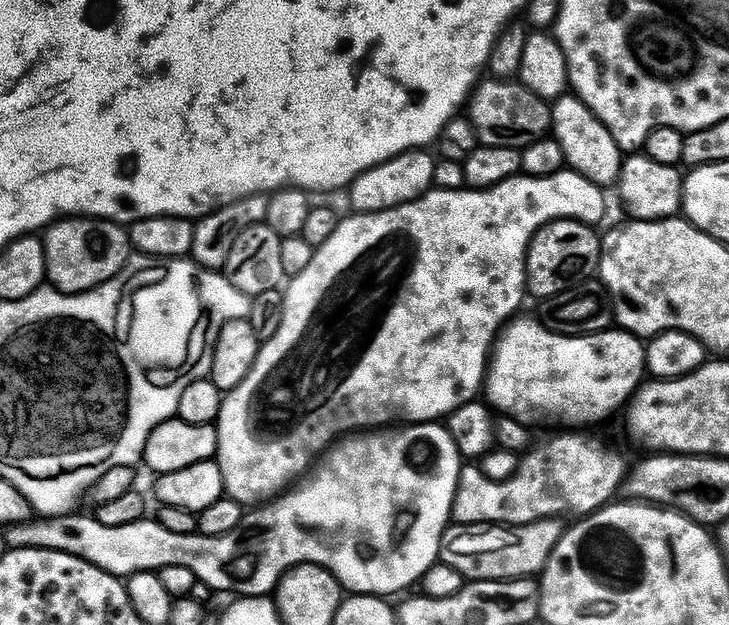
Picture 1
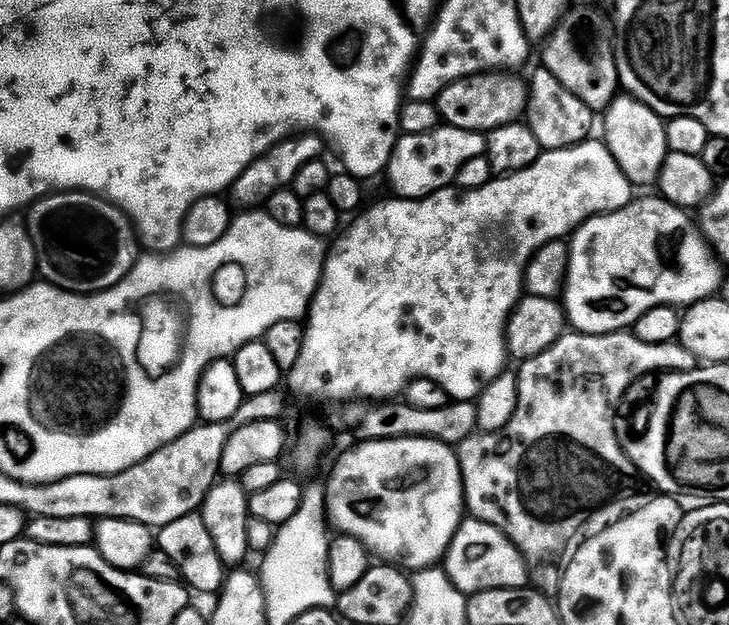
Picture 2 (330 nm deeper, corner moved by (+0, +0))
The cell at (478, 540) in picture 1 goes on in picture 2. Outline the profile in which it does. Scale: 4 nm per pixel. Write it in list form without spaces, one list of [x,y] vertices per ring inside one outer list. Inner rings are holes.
[[[475,518],[465,519],[461,523],[448,548],[448,555],[442,561],[442,567],[456,589],[465,594],[499,588],[523,588],[530,580],[524,556],[512,544],[508,535],[500,532],[493,524]]]

